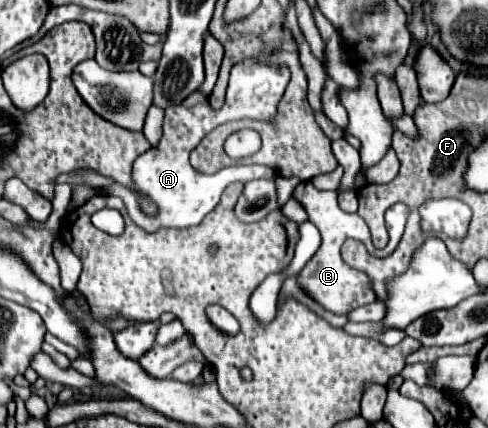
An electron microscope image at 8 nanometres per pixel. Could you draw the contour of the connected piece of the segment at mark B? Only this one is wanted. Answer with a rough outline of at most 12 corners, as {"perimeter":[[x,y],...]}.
{"perimeter":[[299,183],[293,197],[321,231],[301,287],[333,313],[375,301],[369,277],[347,265],[341,245],[367,223],[339,209],[335,191]]}

